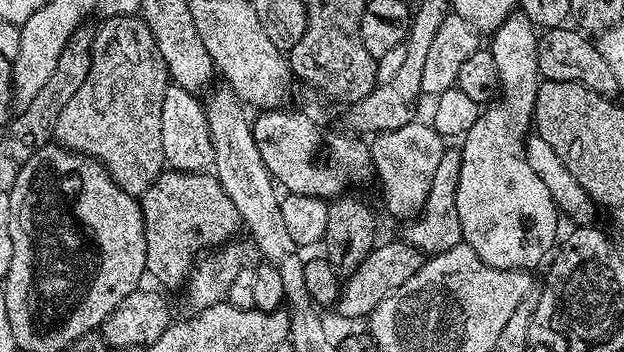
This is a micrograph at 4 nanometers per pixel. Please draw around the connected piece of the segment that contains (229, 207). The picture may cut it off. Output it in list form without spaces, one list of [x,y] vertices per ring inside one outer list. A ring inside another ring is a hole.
[[[165,169],[150,184],[148,191],[139,199],[139,204],[146,238],[146,271],[164,286],[183,287],[201,252],[231,243],[235,239],[232,237],[242,230],[240,213],[238,208],[234,208],[234,200],[226,196],[222,184],[212,172],[195,174],[185,170]]]

